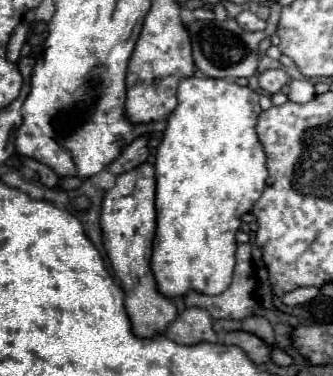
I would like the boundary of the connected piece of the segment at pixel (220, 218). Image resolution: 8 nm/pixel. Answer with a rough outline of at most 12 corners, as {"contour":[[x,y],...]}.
{"contour":[[179,81],[155,155],[159,291],[219,295],[267,181],[259,95]]}

